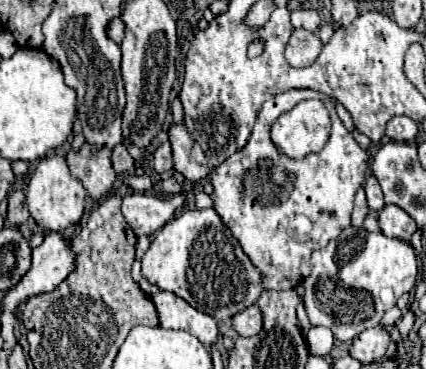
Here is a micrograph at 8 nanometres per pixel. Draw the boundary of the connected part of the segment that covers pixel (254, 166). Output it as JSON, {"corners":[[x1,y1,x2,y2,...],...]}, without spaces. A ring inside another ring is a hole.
{"corners":[[287,90,263,104,249,144,237,154,233,154,231,158,227,158,219,168,215,168,209,180,215,188,211,194,211,198,215,200,215,212,221,216,221,220,231,230,231,234,237,238,237,242,241,244,243,252,249,256,253,266,261,272,261,282,265,290,291,290,297,284,301,284,311,272,313,250,327,246,331,238,337,238,343,228,351,226,353,198,355,198,355,192,365,182,367,166,369,166,367,152,359,148,351,132,341,124,331,98,327,98,325,94,317,90],[309,98,319,98,325,104,333,120,333,134,319,154,309,154,303,160,291,160,279,154,279,150,269,138,269,130,271,130,271,124,283,112,291,110,297,102,303,102]]}

